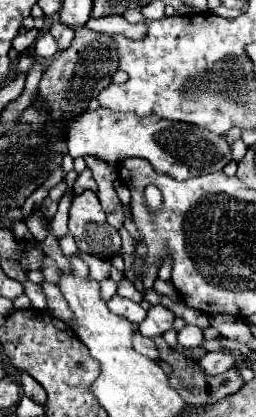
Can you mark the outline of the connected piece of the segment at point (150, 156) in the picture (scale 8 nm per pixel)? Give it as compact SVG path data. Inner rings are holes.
M99 107L97 111L89 109L73 123L69 123L67 145L73 159L95 155L109 165L115 165L127 157L143 157L153 163L155 171L167 173L179 181L221 171L227 161L231 161L231 149L225 137L219 137L207 129L159 117L137 117L133 113L117 115L103 107Z

